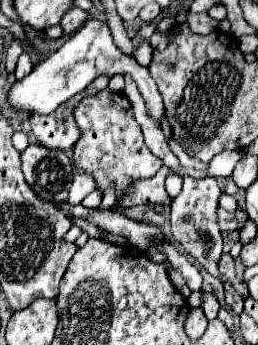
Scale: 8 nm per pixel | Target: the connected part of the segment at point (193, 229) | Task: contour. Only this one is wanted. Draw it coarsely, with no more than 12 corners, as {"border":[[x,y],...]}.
{"border":[[184,175],[172,201],[172,235],[226,285],[226,305],[242,313],[238,293],[220,277],[220,187],[214,177]]}

